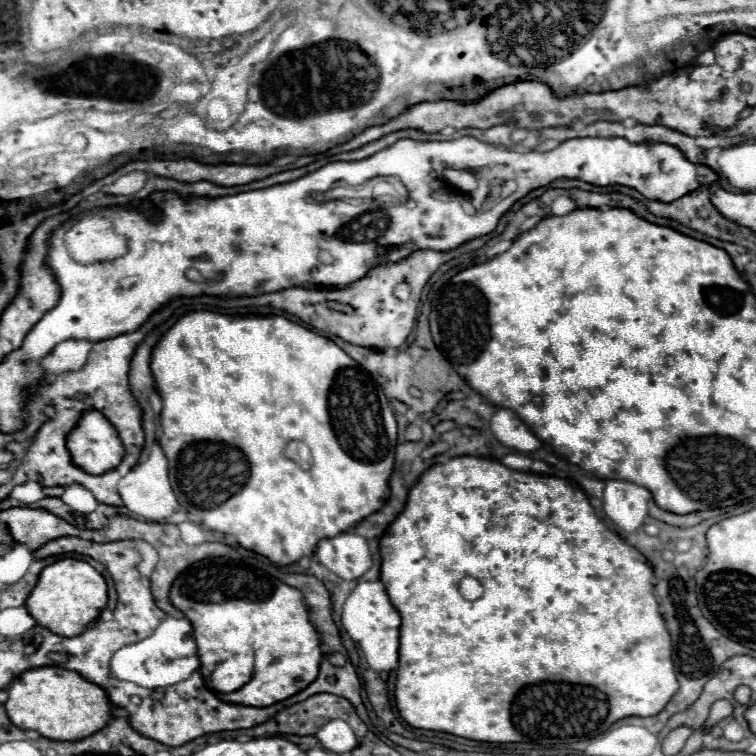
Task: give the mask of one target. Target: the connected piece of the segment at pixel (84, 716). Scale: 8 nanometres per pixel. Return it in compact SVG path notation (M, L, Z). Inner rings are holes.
M58 666L22 672L22 676L10 684L8 694L10 698L4 706L12 724L22 730L36 730L50 740L74 742L88 738L102 730L112 718L112 702L102 686L82 678L78 672Z

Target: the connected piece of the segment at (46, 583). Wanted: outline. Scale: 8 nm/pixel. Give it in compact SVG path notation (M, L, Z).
M62 558L42 570L34 592L26 600L26 608L34 616L34 620L50 632L58 636L78 636L94 620L98 620L100 612L106 608L106 602L106 582L102 574L98 574L88 562L76 558Z

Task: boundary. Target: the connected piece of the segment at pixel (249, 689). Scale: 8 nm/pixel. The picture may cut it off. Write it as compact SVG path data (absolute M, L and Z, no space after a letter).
M218 558L202 560L182 572L170 600L192 622L202 662L200 672L220 700L264 708L298 694L316 680L322 662L320 636L308 618L302 592L296 588L256 574L246 564Z

